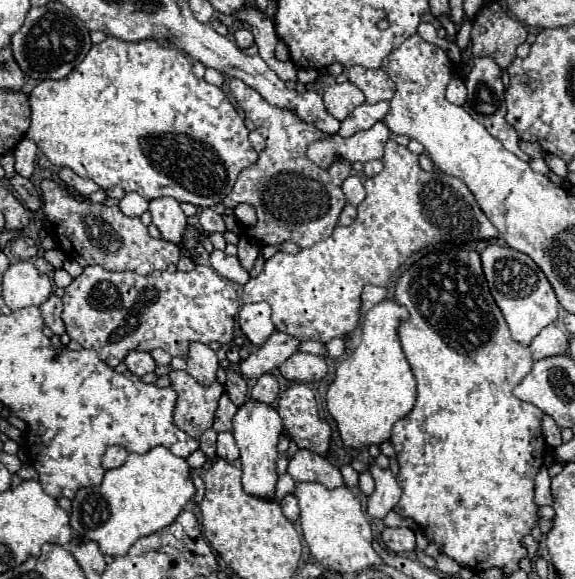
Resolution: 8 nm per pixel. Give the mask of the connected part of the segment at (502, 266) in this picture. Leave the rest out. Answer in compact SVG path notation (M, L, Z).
M489 244L483 252L481 252L481 264L483 264L483 272L489 284L489 290L497 302L497 306L501 308L511 336L515 342L529 346L531 340L547 326L553 324L557 320L557 310L559 310L559 302L557 296L553 292L553 286L549 284L547 276L543 274L543 270L523 252L513 250L509 246L499 246L499 244Z

